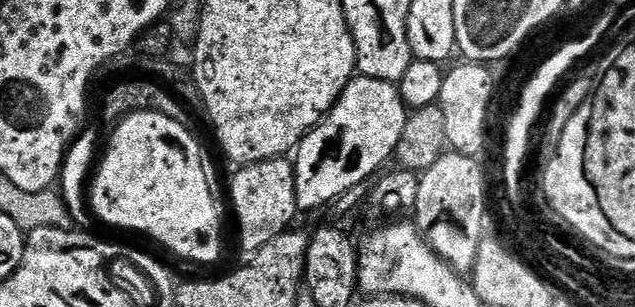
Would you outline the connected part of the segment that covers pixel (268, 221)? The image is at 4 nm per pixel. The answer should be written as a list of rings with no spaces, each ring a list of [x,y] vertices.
[[[285,157],[243,165],[236,170],[229,185],[229,197],[233,200],[233,213],[237,216],[237,229],[241,232],[241,249],[252,255],[262,249],[275,235],[286,232],[299,216],[295,191],[294,162]]]

